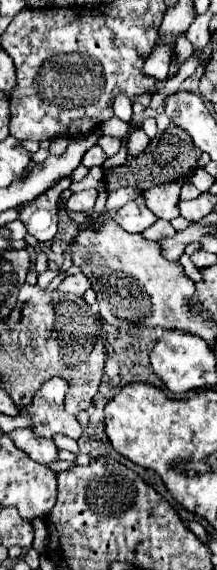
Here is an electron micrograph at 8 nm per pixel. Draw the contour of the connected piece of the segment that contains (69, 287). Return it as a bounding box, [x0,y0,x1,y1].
[59,272,91,296]

